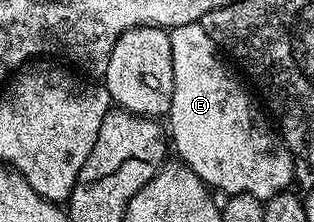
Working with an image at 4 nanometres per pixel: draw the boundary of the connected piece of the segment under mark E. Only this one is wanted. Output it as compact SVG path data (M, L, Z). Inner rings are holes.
M199 22L171 27L168 40L172 53L172 99L166 115L166 130L170 135L170 146L176 149L175 157L188 166L213 191L225 190L225 195L249 194L261 200L273 198L287 191L294 182L292 154L284 147L279 137L268 139L252 123L252 106L240 87L239 77L231 78L228 70L216 59L218 48L206 36Z

